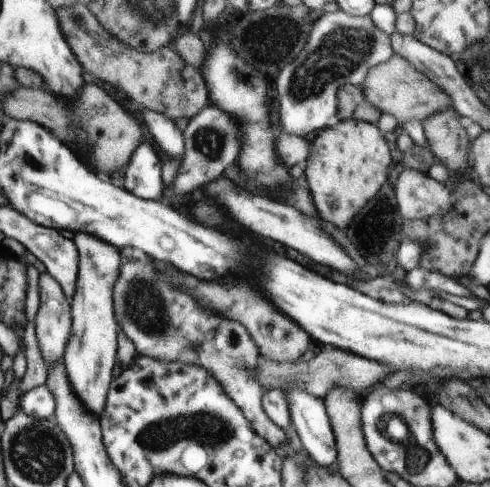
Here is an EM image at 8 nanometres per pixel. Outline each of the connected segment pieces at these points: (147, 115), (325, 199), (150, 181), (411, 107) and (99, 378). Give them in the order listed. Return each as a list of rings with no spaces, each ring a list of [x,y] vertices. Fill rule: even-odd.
[[[139,108],[139,112],[145,120],[151,141],[155,142],[155,146],[165,152],[169,158],[180,159],[184,151],[184,138],[182,132],[175,127],[174,120],[149,109]]]
[[[343,119],[338,120],[332,127],[325,128],[310,141],[304,174],[305,187],[311,192],[312,202],[315,202],[317,210],[327,220],[343,222],[343,218],[353,218],[355,212],[371,196],[375,196],[385,182],[391,162],[385,140],[381,138],[373,123]],[[333,200],[339,204],[339,208],[331,206]]]
[[[149,141],[140,142],[129,158],[123,176],[123,188],[129,188],[133,196],[155,200],[161,194],[161,165],[162,162]]]
[[[393,53],[385,62],[372,66],[365,75],[361,86],[364,97],[382,113],[389,113],[397,124],[429,118],[432,114],[452,107],[452,99],[439,86],[427,82],[425,75],[408,60]]]
[[[83,232],[73,234],[73,244],[79,256],[79,273],[75,294],[71,298],[71,339],[63,354],[63,362],[74,393],[83,406],[98,418],[106,404],[105,396],[108,396],[107,388],[112,382],[117,352],[112,288],[119,278],[119,252],[111,244]]]

